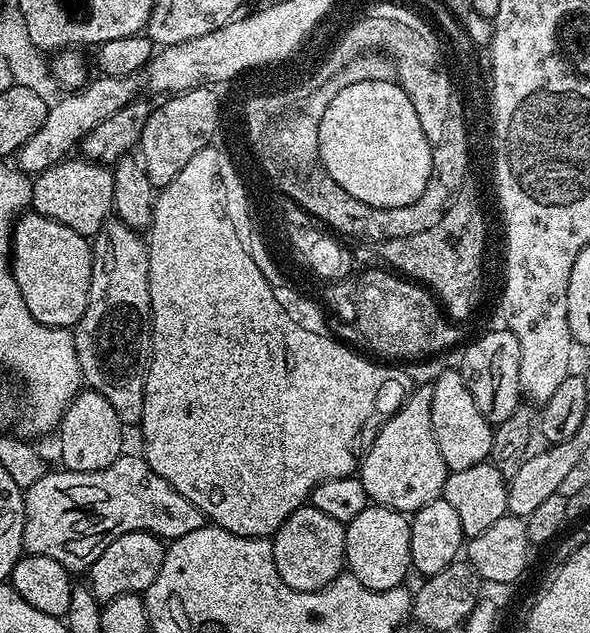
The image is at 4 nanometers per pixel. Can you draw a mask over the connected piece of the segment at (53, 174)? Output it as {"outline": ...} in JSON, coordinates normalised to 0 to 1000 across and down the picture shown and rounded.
{"outline":[[[110,250],[98,254],[92,262],[59,273],[54,284],[53,333],[71,338],[92,351],[105,351],[105,357],[119,357],[132,370],[146,374],[159,374],[166,363],[192,340],[190,314],[193,313],[193,281],[190,265],[175,259],[159,259],[141,250]]]}

